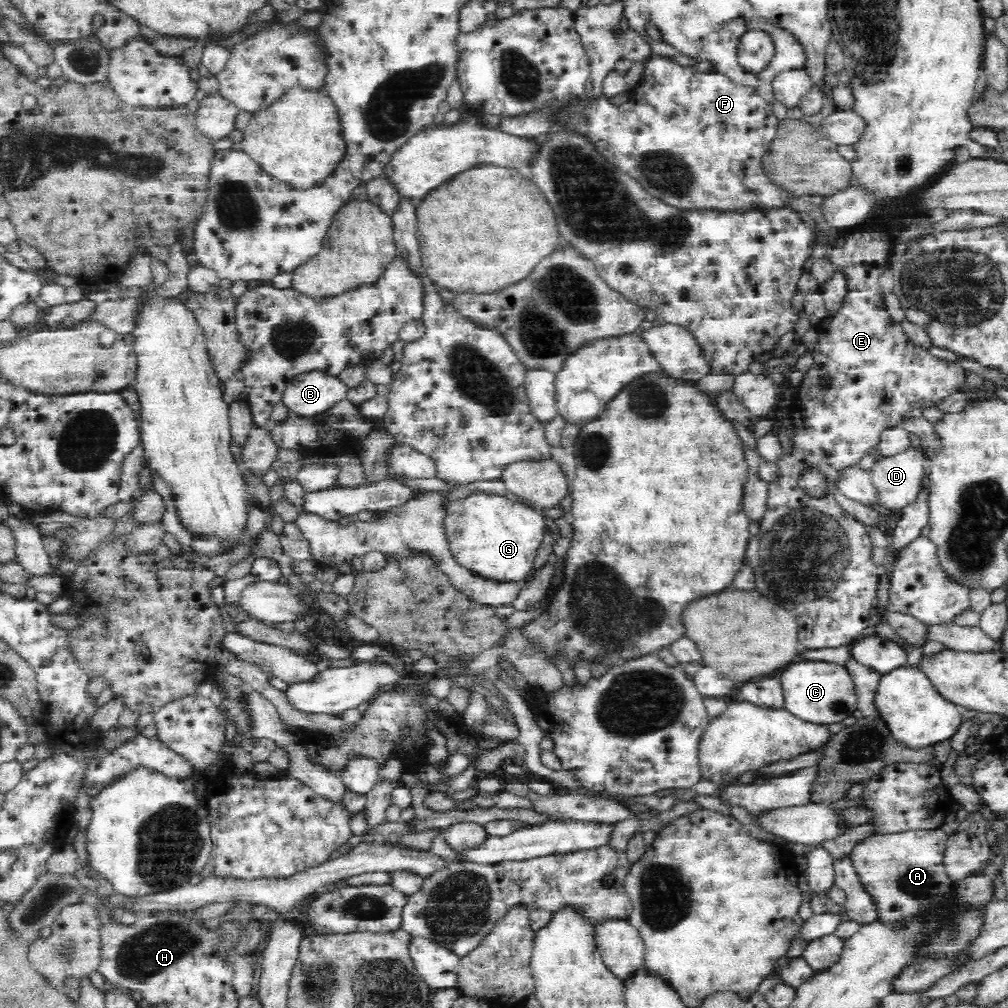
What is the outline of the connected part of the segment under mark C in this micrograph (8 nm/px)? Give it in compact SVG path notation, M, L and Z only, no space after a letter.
M822 661L790 664L780 676L785 708L805 722L822 725L842 723L857 709L857 696L851 674L845 666Z

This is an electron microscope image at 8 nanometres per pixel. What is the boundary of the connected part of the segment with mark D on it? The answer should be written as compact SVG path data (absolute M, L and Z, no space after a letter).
M908 446L904 451L893 456L878 456L871 469L871 480L880 496L879 505L888 510L902 510L907 505L917 502L922 492L923 481L927 478L927 458L921 448Z

